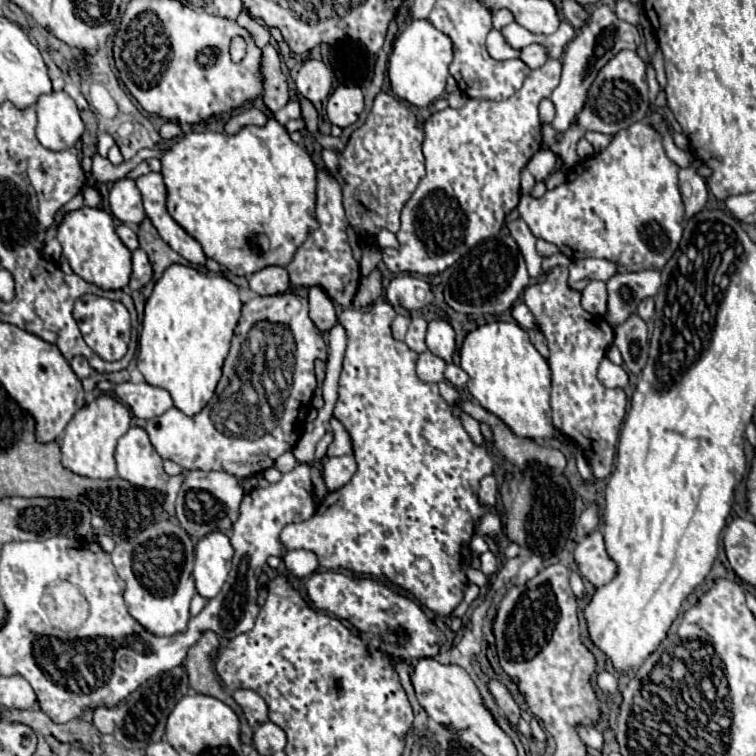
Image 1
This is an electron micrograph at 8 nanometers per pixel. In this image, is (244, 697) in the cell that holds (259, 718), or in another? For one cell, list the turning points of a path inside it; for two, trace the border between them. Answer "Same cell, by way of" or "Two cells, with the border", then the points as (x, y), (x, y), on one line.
Same cell, by way of (262, 713)

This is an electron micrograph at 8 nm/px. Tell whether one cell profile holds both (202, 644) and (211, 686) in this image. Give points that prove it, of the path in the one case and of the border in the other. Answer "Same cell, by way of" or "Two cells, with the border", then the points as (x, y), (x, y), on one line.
Same cell, by way of (201, 665)

